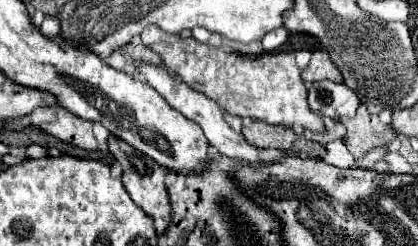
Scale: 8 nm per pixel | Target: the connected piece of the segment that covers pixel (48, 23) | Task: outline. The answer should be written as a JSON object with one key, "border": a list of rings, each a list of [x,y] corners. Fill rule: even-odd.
{"border":[[[45,16],[41,28],[43,28],[43,34],[49,34],[53,38],[53,36],[57,36],[61,32],[61,22],[59,22],[57,16]]]}

